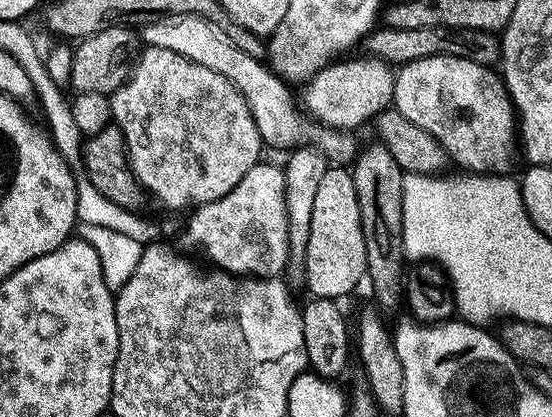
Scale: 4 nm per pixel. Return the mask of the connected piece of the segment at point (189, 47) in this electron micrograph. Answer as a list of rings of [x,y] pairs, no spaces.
[[[175,18],[151,22],[143,25],[141,30],[141,41],[143,38],[149,47],[171,50],[196,64],[204,64],[227,78],[244,96],[256,120],[256,128],[267,147],[298,148],[311,145],[335,165],[347,165],[357,159],[360,145],[358,146],[353,133],[310,121],[303,113],[297,114],[292,103],[285,102],[282,98],[273,98],[270,95],[271,71],[259,59],[248,56],[248,52],[240,52],[240,48],[236,48],[233,37],[229,33],[221,34],[218,31],[221,29],[217,25],[203,18]]]

